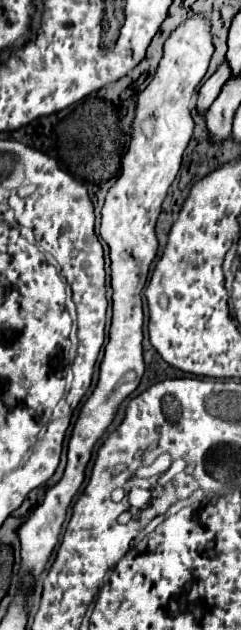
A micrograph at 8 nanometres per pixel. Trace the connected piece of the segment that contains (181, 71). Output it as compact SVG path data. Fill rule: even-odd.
M191 16L183 22L165 42L165 54L159 62L155 80L139 94L137 116L133 122L133 140L129 150L123 154L121 174L117 182L111 186L101 220L101 238L109 246L111 256L111 286L113 286L113 322L109 330L109 344L105 346L105 358L99 366L99 382L93 390L93 396L83 404L81 414L75 422L71 440L69 440L69 460L65 468L65 476L57 486L53 486L43 504L33 512L33 516L19 528L21 540L21 564L19 578L31 576L31 584L21 584L17 592L25 594L25 606L31 608L35 584L39 574L45 570L45 564L59 542L59 534L63 522L67 518L67 508L81 488L85 480L85 468L91 460L93 448L97 440L105 434L109 424L113 422L121 402L139 386L141 376L145 372L143 362L143 298L141 292L145 288L149 266L155 260L159 242L155 236L155 224L161 214L161 204L167 196L171 182L175 180L183 152L193 134L193 118L191 118L191 102L195 100L197 86L203 80L209 58L213 54L211 42L211 24L209 18ZM135 372L133 380L125 376Z

